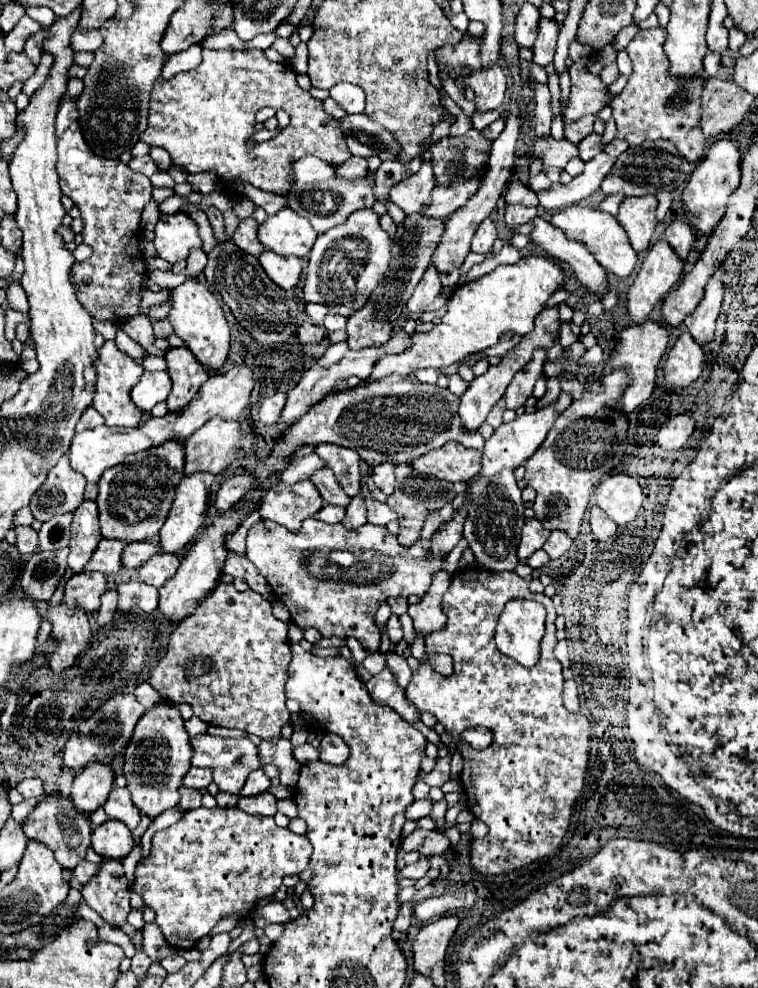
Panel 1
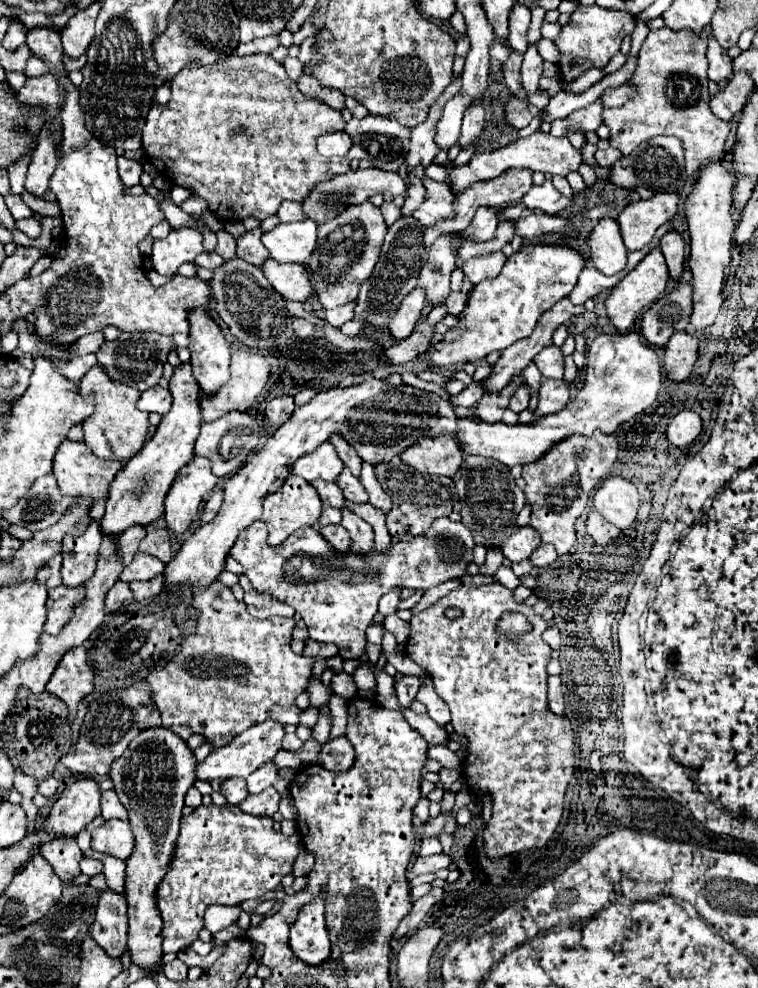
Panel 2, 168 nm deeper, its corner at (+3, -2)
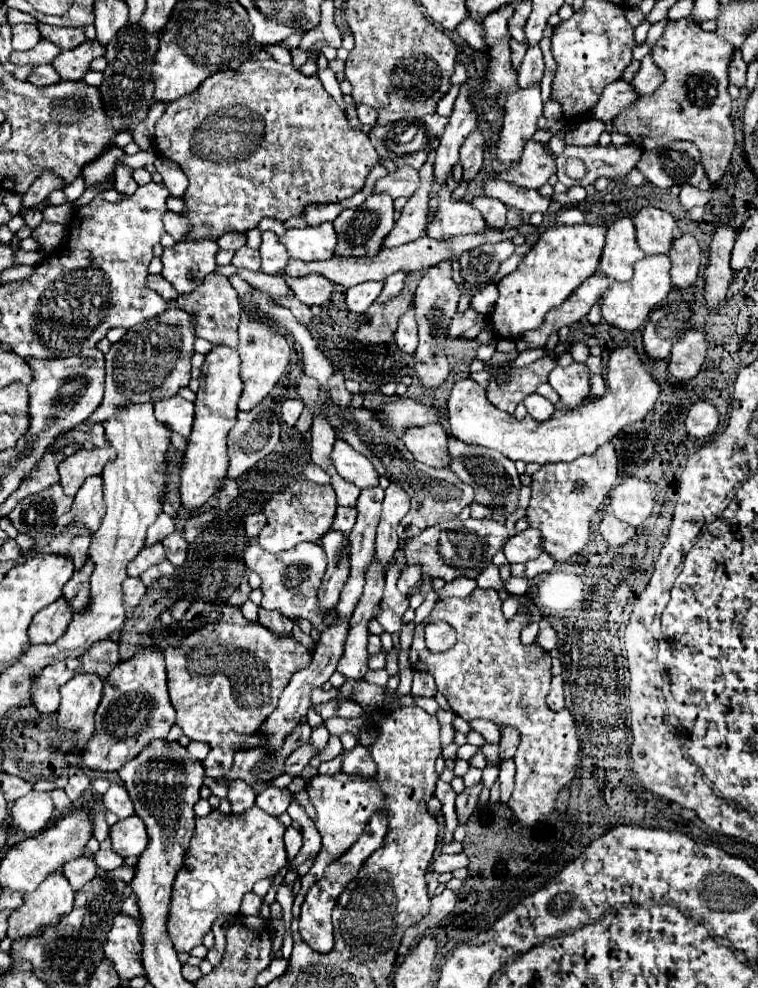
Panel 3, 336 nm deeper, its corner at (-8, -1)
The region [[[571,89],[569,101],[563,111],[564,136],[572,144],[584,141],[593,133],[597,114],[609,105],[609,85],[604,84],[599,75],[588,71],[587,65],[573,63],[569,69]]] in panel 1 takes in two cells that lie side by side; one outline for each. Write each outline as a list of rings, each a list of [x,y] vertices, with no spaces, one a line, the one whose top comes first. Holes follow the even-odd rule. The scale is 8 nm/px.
[[[573,63],[569,69],[571,89],[569,101],[563,111],[564,123],[574,122],[583,116],[597,115],[609,105],[609,85],[599,75],[588,71],[587,65]]]
[[[587,115],[574,122],[565,123],[564,136],[566,140],[577,146],[580,141],[584,141],[584,138],[593,133],[593,125],[596,119],[596,115]]]

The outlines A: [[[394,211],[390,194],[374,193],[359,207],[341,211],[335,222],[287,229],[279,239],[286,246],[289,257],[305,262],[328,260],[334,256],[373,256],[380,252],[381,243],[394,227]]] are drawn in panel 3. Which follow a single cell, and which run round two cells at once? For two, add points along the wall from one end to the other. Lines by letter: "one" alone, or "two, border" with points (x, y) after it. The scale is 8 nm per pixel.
A: two, border (333, 222), (332, 226), (338, 240), (334, 248), (335, 255)

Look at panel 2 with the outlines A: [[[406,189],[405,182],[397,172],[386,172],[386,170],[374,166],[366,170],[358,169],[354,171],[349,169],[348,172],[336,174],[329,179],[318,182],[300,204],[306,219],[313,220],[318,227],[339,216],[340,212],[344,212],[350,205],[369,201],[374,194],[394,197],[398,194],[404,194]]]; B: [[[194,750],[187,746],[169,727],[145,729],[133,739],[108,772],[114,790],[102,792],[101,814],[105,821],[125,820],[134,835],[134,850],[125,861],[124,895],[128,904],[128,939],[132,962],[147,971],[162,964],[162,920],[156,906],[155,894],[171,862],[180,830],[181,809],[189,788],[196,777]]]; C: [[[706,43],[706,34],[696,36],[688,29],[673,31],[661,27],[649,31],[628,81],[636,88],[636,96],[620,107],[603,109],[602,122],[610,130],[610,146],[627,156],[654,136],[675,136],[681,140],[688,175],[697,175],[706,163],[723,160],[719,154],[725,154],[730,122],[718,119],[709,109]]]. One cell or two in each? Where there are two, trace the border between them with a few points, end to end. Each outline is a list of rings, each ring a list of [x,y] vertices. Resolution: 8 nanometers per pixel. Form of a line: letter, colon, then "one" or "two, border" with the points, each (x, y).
A: one
B: two, border (114, 790), (118, 800), (127, 812), (128, 820)
C: one

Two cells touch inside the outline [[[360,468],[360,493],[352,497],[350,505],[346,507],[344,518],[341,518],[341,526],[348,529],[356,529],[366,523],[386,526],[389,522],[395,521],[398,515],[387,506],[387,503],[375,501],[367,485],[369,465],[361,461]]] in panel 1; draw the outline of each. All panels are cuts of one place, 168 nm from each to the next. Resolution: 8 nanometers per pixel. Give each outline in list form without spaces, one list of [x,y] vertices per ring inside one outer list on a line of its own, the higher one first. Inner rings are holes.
[[[361,461],[359,464],[360,468],[360,493],[361,498],[364,499],[367,511],[367,523],[374,525],[386,526],[389,522],[395,521],[398,515],[387,506],[387,503],[380,503],[375,501],[370,493],[369,486],[367,485],[367,476],[369,465],[366,462]]]
[[[361,493],[352,497],[350,505],[346,507],[344,518],[341,518],[341,526],[348,529],[356,529],[367,523],[367,511],[364,499],[361,498]]]

